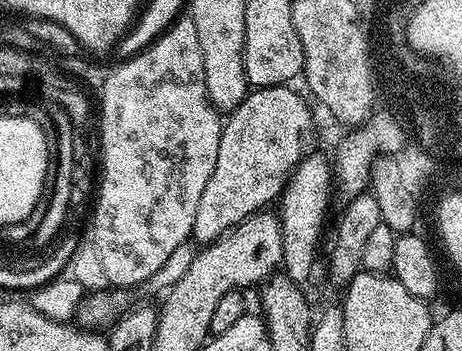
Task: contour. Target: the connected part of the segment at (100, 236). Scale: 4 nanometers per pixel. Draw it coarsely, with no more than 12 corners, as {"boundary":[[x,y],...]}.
{"boundary":[[181,16],[100,90],[112,288],[192,238],[222,114]]}

